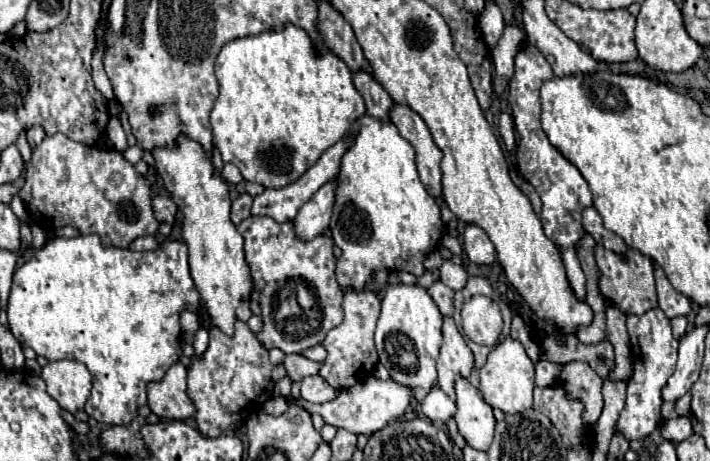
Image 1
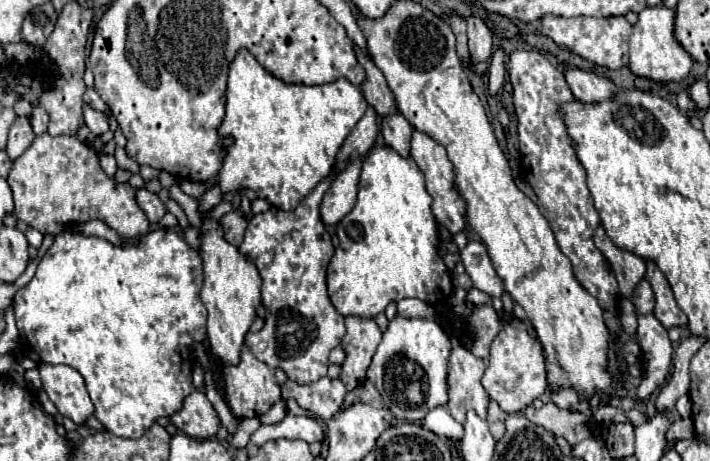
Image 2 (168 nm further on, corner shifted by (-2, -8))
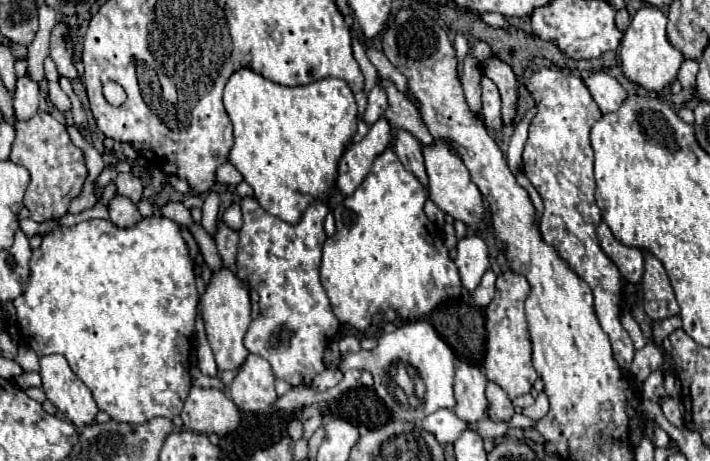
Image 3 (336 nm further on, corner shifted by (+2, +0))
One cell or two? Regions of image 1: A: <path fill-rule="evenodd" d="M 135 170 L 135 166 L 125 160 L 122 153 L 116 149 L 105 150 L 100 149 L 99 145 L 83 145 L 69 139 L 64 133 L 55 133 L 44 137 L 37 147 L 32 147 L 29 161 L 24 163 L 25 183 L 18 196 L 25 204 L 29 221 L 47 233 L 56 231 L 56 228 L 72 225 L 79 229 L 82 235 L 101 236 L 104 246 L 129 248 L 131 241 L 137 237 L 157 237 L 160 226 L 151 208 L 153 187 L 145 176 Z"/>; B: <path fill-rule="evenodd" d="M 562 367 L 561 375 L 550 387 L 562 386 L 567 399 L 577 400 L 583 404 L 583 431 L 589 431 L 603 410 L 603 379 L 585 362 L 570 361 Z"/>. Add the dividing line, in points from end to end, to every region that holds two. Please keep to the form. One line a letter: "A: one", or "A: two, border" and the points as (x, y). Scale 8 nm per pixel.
A: one
B: one

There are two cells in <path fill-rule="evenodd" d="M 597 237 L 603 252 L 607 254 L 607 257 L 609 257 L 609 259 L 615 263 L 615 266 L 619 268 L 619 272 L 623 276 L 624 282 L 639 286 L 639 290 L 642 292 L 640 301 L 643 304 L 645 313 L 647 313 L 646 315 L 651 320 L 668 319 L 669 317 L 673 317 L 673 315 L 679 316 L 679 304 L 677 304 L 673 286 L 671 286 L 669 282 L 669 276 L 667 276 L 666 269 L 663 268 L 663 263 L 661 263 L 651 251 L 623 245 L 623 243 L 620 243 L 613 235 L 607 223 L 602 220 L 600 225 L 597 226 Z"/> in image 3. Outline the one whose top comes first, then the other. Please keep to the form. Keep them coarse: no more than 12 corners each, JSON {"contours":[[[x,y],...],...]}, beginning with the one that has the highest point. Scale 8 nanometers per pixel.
{"contours":[[[605,221],[597,226],[601,249],[625,283],[644,274],[642,249],[623,245]],[[642,250],[641,303],[651,320],[679,316],[663,263]]]}

